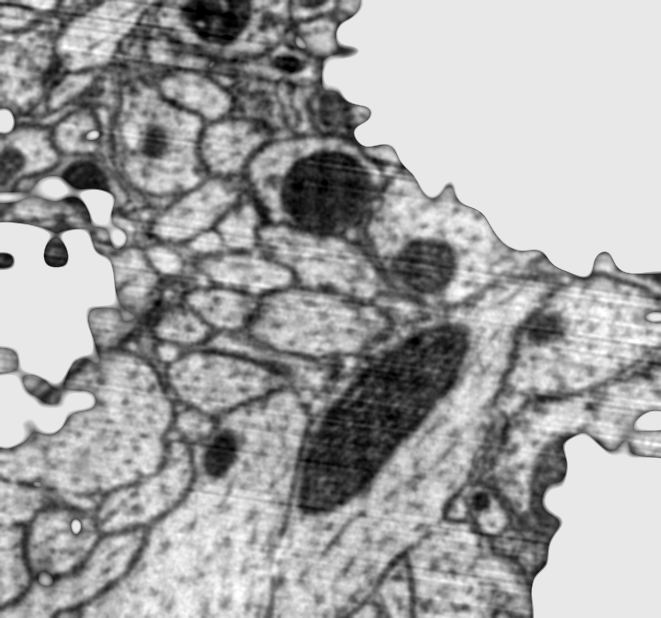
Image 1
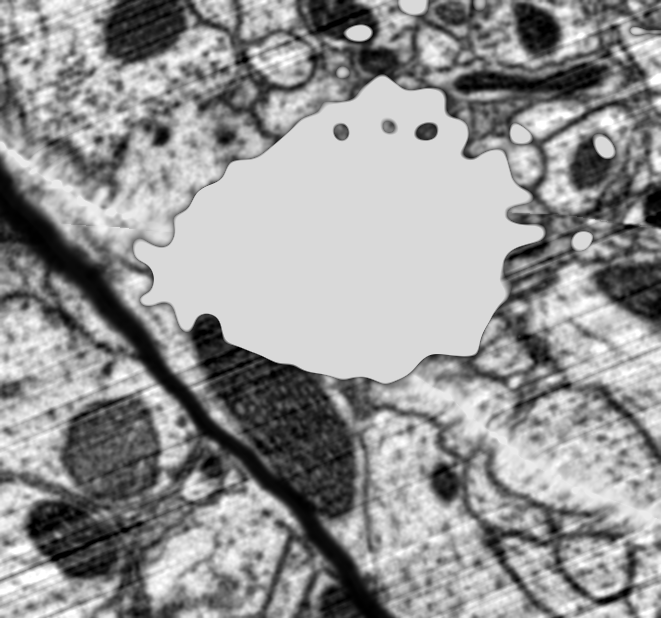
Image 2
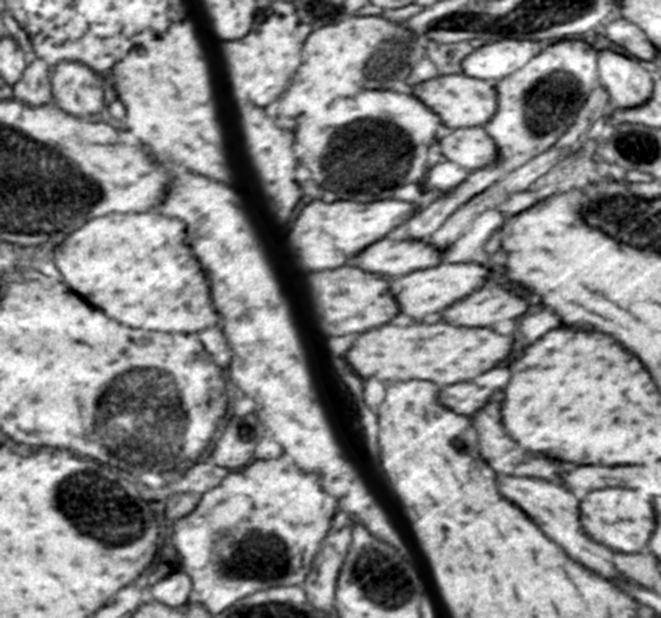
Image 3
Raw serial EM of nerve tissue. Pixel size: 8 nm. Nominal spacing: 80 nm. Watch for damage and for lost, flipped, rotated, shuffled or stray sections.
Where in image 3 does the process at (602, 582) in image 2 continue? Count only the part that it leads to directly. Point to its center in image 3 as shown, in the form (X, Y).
(616, 517)

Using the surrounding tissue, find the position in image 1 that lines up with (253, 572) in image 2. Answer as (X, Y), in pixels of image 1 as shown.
(436, 597)

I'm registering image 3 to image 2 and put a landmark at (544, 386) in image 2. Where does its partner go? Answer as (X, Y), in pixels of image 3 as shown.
(549, 326)

